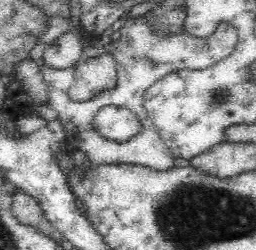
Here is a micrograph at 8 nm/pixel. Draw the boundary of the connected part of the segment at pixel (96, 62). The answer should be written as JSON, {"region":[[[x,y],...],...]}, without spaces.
{"region":[[[107,54],[92,56],[73,68],[73,85],[69,99],[74,102],[88,102],[94,96],[114,90],[118,86],[117,64]]]}

